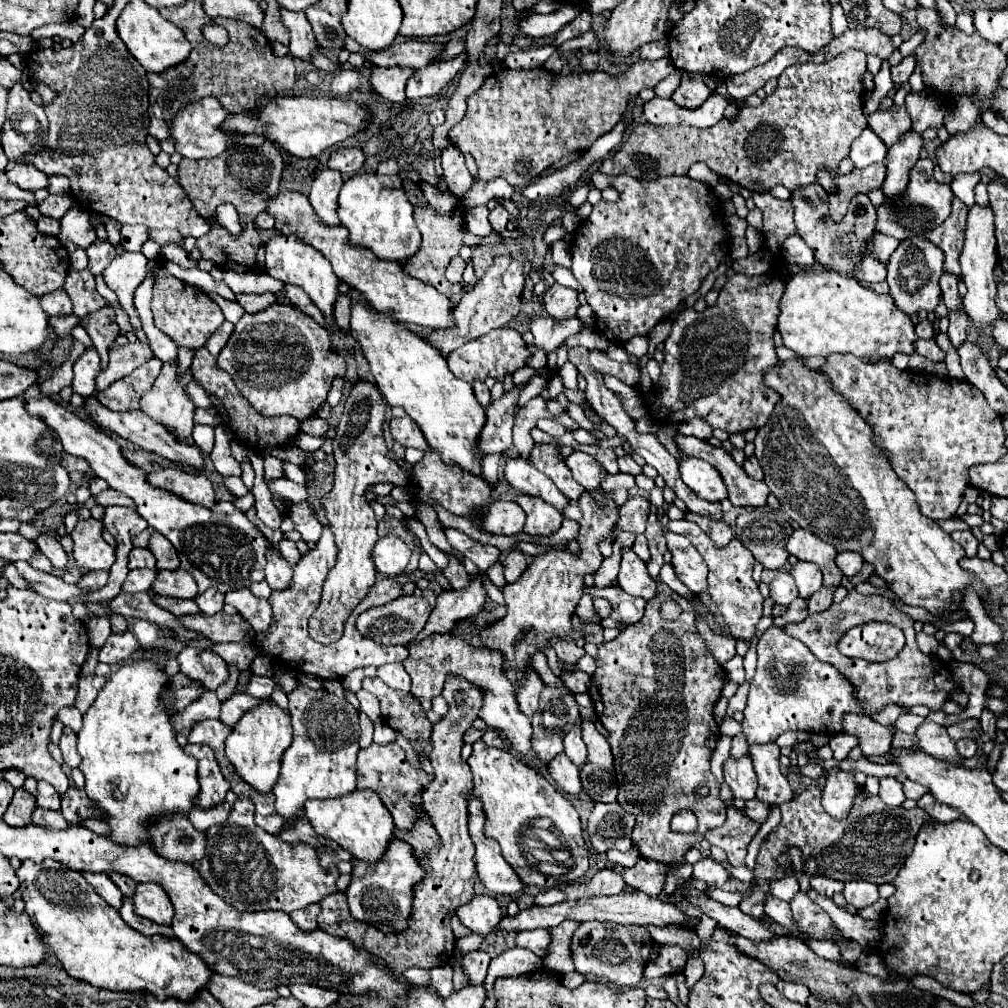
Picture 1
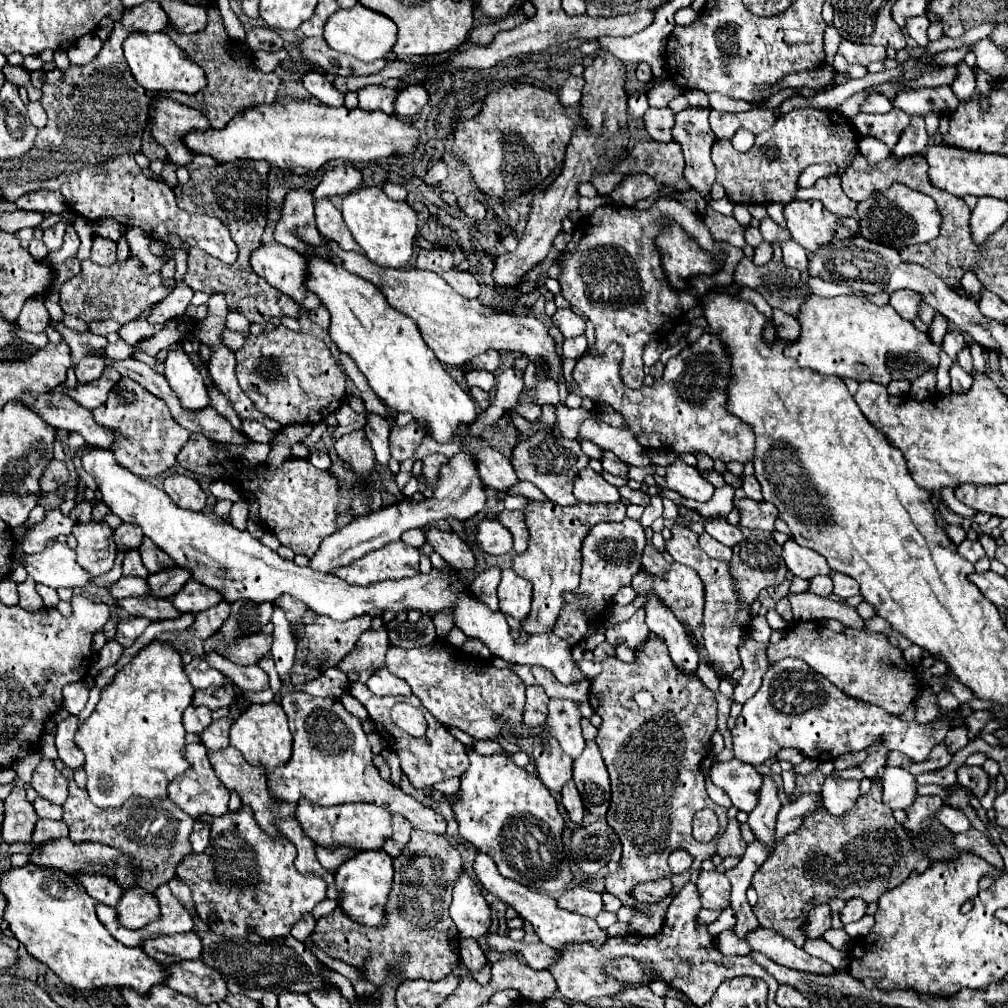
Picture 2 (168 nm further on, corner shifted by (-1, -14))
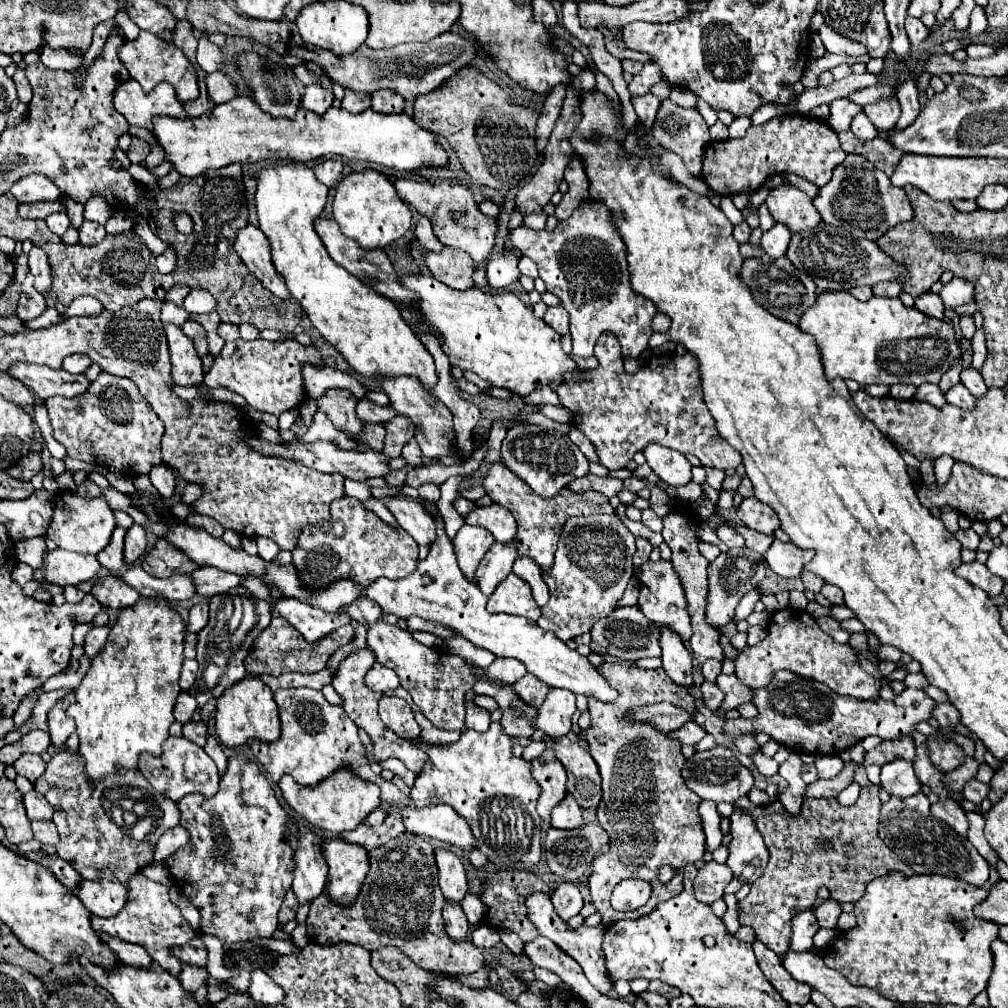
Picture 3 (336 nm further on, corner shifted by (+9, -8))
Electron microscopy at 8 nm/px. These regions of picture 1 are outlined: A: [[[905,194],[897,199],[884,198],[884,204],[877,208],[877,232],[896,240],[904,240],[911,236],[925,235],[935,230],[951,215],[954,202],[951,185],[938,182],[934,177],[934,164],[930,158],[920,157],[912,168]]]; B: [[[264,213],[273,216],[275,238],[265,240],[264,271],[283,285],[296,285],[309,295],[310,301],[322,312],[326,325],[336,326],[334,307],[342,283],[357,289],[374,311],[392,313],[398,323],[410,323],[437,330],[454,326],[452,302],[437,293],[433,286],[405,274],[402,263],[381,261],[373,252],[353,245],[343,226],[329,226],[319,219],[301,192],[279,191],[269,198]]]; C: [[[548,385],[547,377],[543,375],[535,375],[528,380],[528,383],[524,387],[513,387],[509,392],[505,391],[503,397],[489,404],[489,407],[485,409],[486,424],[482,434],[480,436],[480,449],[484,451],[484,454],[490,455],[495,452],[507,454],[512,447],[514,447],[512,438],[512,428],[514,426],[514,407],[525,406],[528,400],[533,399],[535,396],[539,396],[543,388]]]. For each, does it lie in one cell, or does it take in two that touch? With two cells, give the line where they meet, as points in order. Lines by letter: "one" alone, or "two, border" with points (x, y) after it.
A: one
B: two, border (276, 233), (292, 234), (306, 244), (311, 245), (329, 262), (332, 270), (342, 282)
C: one

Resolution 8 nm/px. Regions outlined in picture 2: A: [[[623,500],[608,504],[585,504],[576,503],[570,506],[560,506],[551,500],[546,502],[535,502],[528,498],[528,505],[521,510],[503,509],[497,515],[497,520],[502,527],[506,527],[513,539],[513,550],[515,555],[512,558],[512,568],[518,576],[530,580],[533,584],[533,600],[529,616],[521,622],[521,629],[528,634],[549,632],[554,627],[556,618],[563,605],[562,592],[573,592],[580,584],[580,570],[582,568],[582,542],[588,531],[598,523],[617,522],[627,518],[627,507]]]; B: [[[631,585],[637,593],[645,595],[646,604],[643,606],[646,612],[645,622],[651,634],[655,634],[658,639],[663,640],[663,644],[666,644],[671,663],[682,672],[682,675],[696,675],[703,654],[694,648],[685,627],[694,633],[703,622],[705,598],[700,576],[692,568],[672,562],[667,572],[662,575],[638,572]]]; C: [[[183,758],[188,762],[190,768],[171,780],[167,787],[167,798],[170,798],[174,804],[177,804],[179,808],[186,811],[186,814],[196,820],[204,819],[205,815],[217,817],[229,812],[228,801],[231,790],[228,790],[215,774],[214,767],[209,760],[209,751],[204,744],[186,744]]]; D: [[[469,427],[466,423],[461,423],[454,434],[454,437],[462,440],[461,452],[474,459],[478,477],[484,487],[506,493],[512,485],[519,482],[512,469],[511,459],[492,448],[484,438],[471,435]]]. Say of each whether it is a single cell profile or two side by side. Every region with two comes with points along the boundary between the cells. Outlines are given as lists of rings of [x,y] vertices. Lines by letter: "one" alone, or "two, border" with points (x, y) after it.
A: two, border (523, 511), (522, 514), (528, 530), (528, 538), (525, 549), (516, 553)
B: two, border (645, 595), (651, 593), (685, 626)
C: one
D: one

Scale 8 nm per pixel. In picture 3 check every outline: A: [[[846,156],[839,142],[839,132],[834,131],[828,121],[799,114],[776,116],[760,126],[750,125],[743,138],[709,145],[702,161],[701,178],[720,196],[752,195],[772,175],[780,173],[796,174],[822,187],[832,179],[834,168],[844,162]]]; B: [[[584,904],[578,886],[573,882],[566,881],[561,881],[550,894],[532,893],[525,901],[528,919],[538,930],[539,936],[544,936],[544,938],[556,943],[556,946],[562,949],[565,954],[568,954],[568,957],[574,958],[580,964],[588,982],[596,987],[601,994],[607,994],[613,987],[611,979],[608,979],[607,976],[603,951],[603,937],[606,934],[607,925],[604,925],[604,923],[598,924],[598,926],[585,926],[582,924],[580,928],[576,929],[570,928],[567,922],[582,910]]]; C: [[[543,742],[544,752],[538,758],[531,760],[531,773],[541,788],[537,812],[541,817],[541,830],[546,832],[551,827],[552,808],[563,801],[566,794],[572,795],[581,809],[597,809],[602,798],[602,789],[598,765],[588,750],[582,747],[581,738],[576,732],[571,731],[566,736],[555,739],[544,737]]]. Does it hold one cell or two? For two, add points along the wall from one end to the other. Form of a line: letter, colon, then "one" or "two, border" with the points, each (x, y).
A: one
B: two, border (550, 894), (550, 901), (555, 911), (566, 921)
C: two, border (555, 739), (553, 751), (555, 757), (565, 770), (566, 778), (564, 785), (567, 793)

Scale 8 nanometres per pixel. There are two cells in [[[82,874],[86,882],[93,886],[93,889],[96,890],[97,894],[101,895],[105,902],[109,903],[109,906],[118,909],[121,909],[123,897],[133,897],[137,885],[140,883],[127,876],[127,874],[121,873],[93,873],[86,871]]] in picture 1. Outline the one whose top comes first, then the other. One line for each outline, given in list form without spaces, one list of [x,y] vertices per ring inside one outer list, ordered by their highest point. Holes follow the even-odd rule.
[[[83,872],[86,882],[89,882],[93,889],[96,890],[97,894],[101,895],[101,898],[105,902],[109,903],[109,906],[121,909],[122,899],[124,897],[121,890],[118,889],[113,879],[108,876],[108,873],[93,873]]]
[[[108,873],[113,882],[115,882],[118,889],[121,890],[124,896],[133,897],[136,893],[137,885],[140,882],[136,882],[133,878],[127,876],[127,874],[121,873]]]

